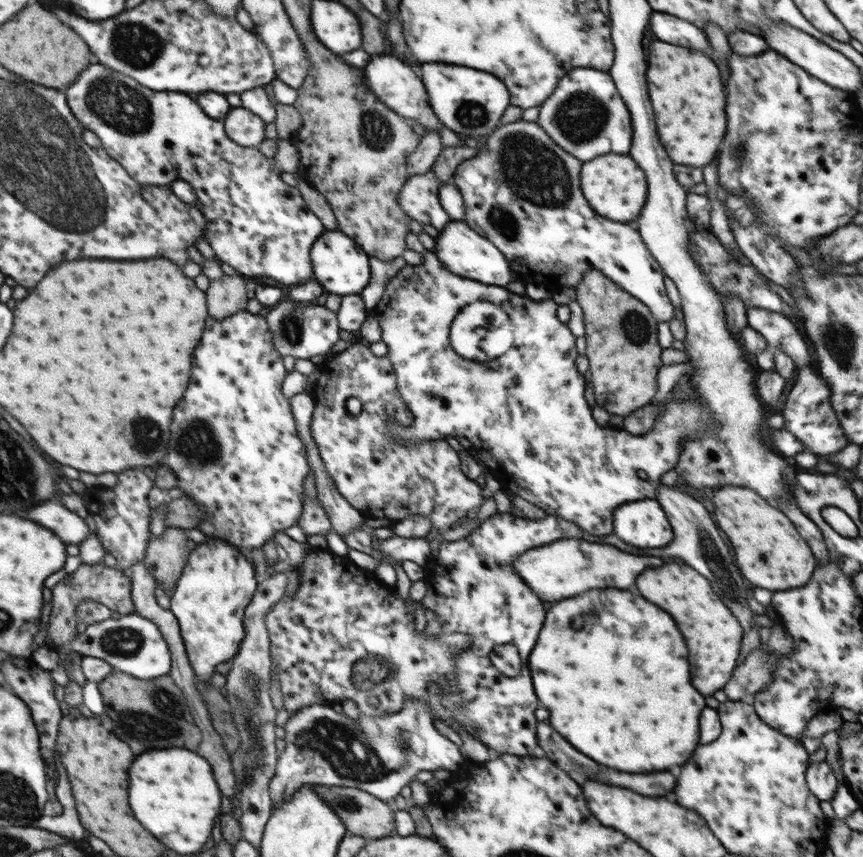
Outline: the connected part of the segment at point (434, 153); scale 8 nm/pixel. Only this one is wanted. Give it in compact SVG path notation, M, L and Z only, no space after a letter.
M438 129L426 131L414 152L410 153L407 159L408 176L428 173L444 147Z

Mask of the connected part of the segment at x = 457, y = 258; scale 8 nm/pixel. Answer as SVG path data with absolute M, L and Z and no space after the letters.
M451 220L440 230L439 236L434 239L434 253L440 257L448 271L454 275L472 278L472 280L478 280L482 284L492 284L496 287L506 287L506 284L513 280L511 276L515 269L506 261L504 254L490 240L486 239L485 236L480 236L465 222Z

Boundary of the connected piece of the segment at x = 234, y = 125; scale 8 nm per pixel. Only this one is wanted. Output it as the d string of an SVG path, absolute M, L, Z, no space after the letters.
M244 107L231 108L225 122L225 131L243 147L259 147L265 139L265 121Z

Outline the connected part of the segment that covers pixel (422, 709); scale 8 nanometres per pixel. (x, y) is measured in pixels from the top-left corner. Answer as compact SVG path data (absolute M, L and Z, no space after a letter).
M406 700L404 708L394 713L392 718L368 717L358 709L360 715L354 721L344 712L340 713L333 706L314 703L302 707L284 724L284 742L286 749L277 759L276 775L270 782L270 798L273 807L279 806L284 799L290 799L292 793L306 783L316 785L342 786L369 792L372 796L389 802L398 796L405 786L422 771L447 770L455 772L465 762L460 750L447 737L434 727L428 706L418 700Z

